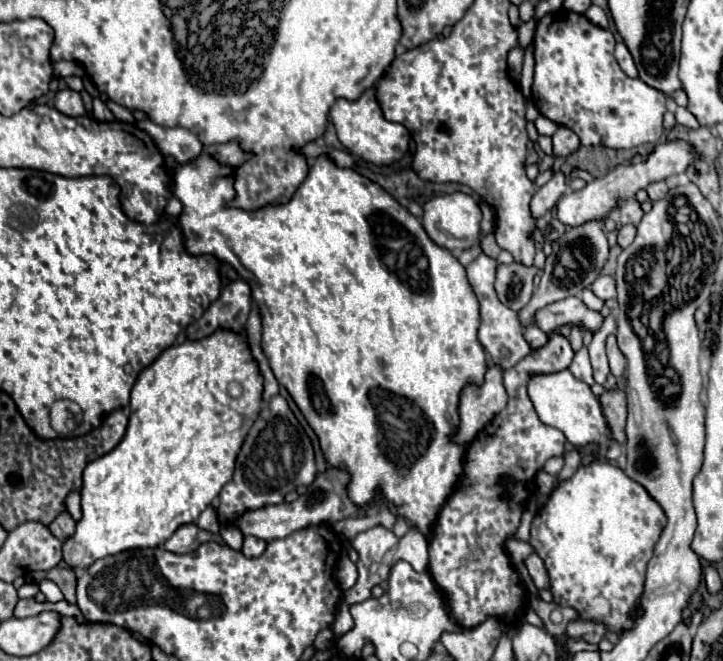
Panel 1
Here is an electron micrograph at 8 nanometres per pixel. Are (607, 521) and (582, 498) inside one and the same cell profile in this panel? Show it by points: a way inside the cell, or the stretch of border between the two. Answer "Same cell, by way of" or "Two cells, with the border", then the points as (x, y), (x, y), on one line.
Same cell, by way of (607, 519), (599, 514)

